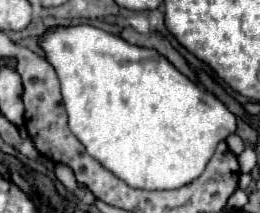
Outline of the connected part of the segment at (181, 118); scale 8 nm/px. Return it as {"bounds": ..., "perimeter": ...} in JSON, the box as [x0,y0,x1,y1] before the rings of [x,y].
{"bounds":[41,24,237,190],"perimeter":[[[89,24],[53,28],[43,36],[41,48],[59,76],[71,132],[91,158],[131,188],[173,190],[193,182],[203,174],[217,144],[237,128],[235,116],[221,100],[193,84],[157,50],[133,46],[123,38]]]}

